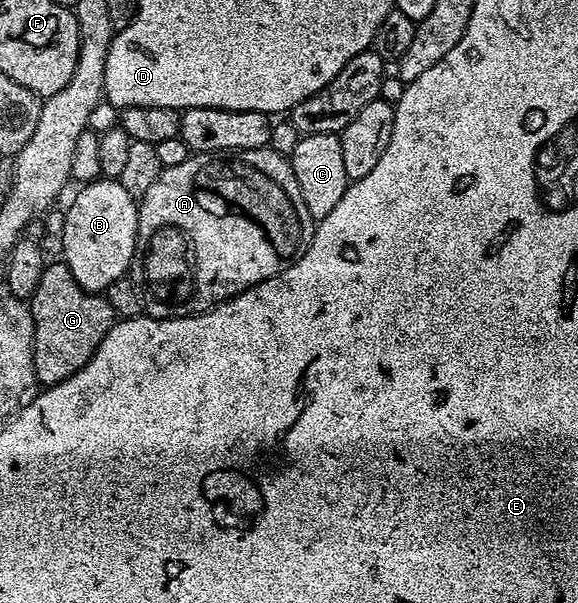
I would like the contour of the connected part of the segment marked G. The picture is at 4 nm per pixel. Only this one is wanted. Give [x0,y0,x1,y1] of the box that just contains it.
[30,262,118,380]

